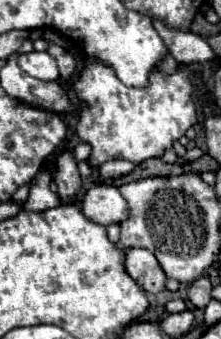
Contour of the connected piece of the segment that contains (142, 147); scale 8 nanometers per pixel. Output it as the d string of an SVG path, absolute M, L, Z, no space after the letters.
M88 60L78 82L74 84L74 90L86 104L80 110L76 132L84 142L92 144L88 164L96 168L112 158L122 158L134 164L140 164L148 158L158 158L164 154L164 150L172 148L174 140L180 140L198 118L192 102L194 72L186 66L180 66L172 76L154 70L148 88L128 88L118 80L112 68L96 60Z

